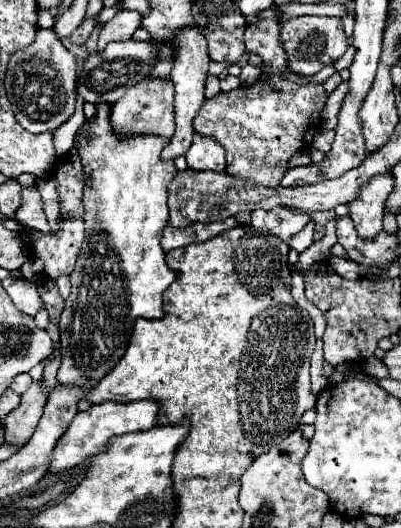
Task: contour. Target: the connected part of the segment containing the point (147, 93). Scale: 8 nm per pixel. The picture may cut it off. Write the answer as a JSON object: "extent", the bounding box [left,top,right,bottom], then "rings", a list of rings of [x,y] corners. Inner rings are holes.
{"extent":[112,78,174,138],"rings":[[[144,78],[136,86],[128,88],[128,92],[112,106],[112,126],[118,134],[154,134],[172,138],[174,136],[174,84],[172,80],[158,80],[158,78]]]}

